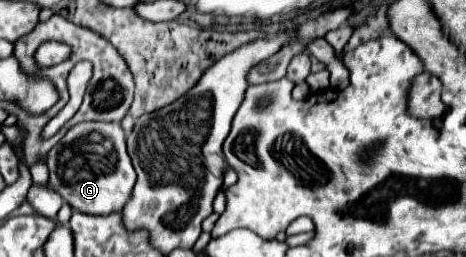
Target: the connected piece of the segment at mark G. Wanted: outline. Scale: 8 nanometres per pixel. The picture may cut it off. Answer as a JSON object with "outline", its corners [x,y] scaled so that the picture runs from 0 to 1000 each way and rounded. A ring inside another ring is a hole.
{"outline":[[[174,475],[157,490],[131,553],[105,584],[101,630],[109,732],[178,833],[238,833],[264,817],[294,700],[255,475]]]}

